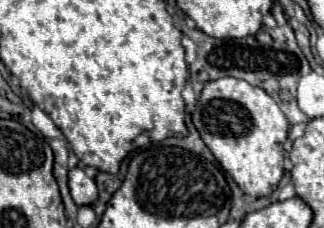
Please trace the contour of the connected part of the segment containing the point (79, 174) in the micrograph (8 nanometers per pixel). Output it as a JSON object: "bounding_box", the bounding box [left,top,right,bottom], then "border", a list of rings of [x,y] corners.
{"bounding_box":[68,166,98,206],"border":[[[76,166],[68,172],[68,186],[70,186],[72,200],[78,206],[90,206],[98,200],[98,190],[96,190],[94,178],[86,176],[86,172],[80,166]]]}

